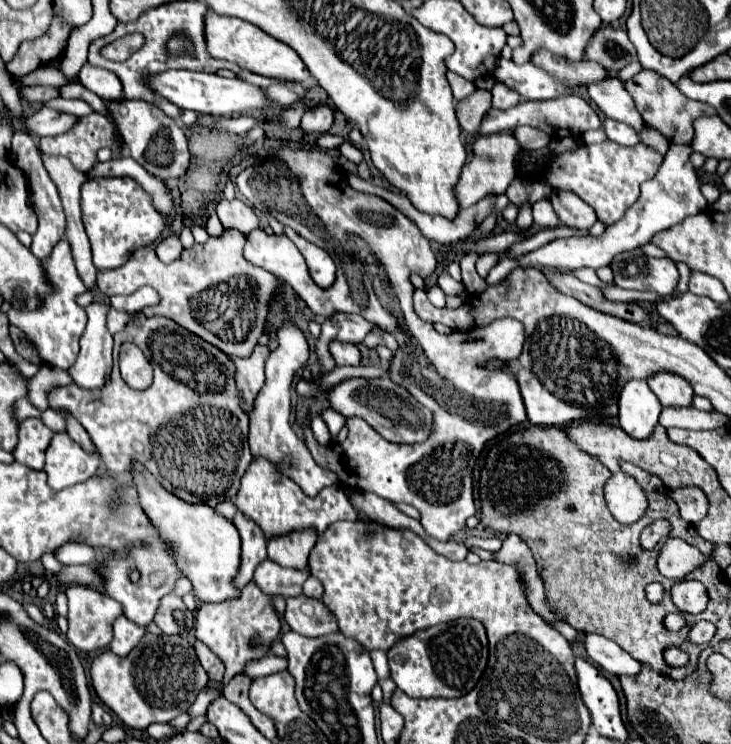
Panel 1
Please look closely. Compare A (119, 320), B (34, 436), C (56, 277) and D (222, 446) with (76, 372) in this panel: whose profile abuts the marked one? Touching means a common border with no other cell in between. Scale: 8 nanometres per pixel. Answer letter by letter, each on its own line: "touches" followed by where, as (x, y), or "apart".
A: touches (106, 323)
B: apart
C: touches (80, 337)
D: touches (91, 388)

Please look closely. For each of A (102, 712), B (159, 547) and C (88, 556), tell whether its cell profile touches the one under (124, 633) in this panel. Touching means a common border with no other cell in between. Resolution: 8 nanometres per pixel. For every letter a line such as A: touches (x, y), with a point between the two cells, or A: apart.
A: apart
B: touches (133, 621)
C: apart

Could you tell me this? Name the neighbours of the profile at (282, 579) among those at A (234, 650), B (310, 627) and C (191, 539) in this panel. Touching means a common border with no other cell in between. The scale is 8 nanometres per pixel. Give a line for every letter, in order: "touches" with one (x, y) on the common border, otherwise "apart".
A: touches (262, 589)
B: touches (293, 596)
C: apart

